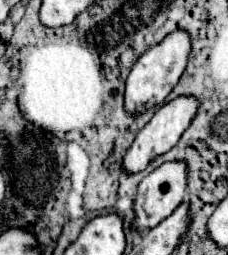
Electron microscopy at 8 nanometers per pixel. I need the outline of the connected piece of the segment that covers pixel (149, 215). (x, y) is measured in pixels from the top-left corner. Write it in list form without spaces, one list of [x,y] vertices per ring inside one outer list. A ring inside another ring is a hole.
[[[164,162],[148,174],[136,190],[134,198],[134,232],[144,232],[168,218],[186,196],[186,164]]]

